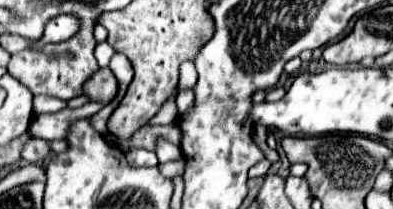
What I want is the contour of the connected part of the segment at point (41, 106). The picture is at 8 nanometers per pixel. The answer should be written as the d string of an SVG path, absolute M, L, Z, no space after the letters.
M48 95L34 97L34 111L62 111L66 107L68 107L66 101L56 99L56 97L48 97Z

